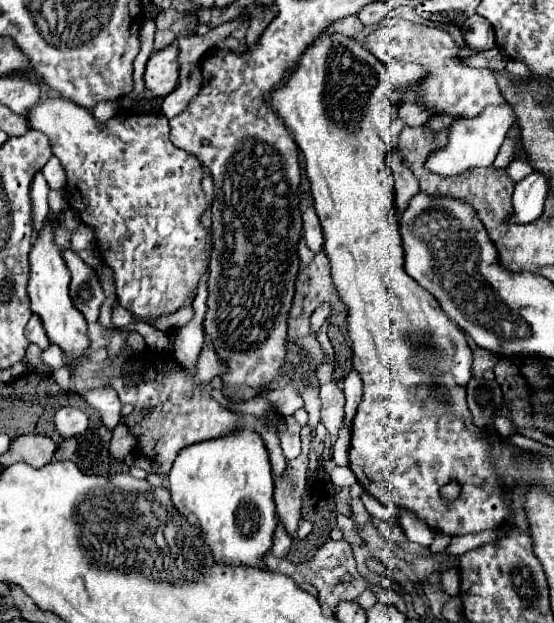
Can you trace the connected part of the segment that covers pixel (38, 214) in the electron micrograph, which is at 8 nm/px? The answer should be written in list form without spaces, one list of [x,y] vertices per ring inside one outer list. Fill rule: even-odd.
[[[40,173],[38,177],[34,177],[34,187],[32,187],[32,209],[34,209],[34,229],[42,229],[42,221],[48,215],[48,193],[50,193],[50,185],[46,183],[44,175]]]

